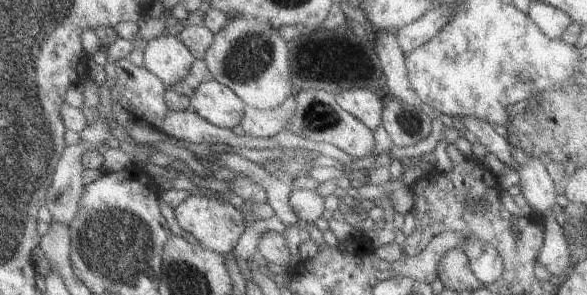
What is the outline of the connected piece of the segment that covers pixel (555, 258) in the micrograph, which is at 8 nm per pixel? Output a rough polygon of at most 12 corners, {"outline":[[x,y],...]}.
{"outline":[[551,212],[538,214],[543,240],[536,262],[560,276],[570,250]]}

